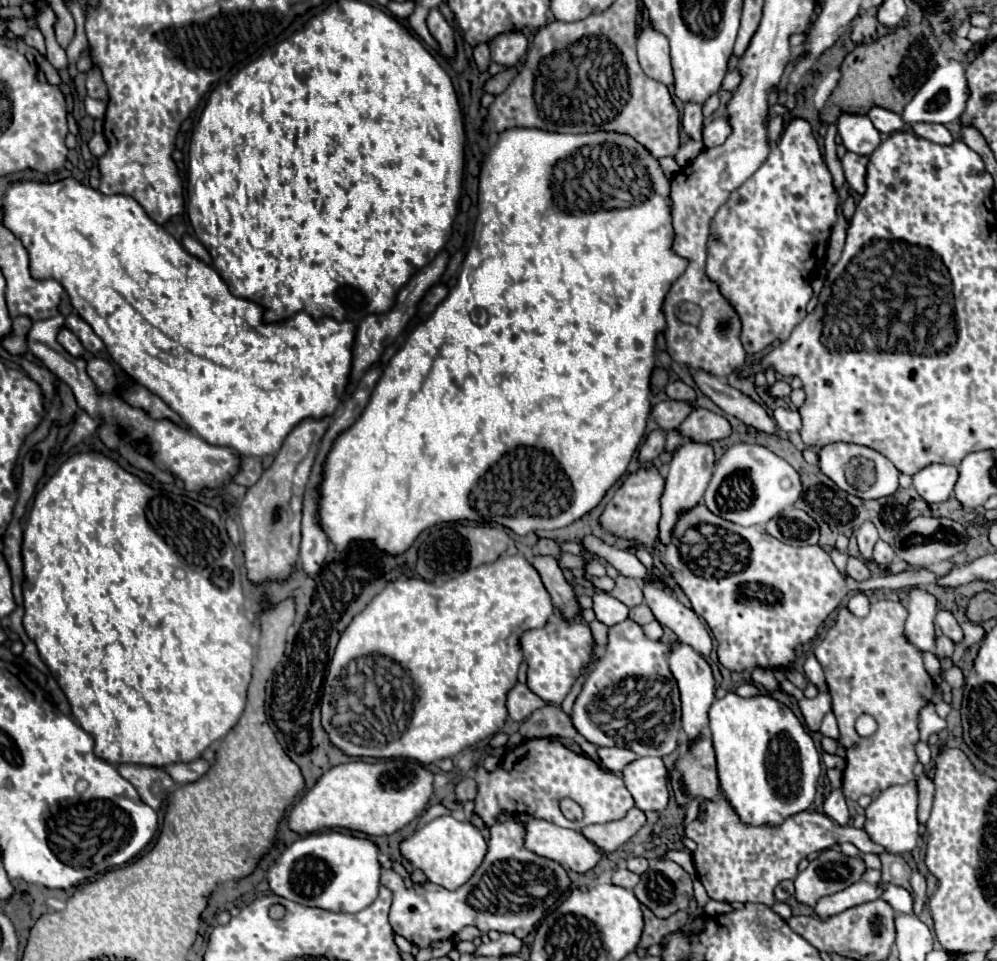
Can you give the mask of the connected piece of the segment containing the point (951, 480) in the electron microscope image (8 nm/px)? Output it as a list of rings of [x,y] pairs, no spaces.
[[[930,464],[912,476],[914,488],[930,504],[948,500],[952,496],[956,478],[958,478],[958,468],[948,464]]]

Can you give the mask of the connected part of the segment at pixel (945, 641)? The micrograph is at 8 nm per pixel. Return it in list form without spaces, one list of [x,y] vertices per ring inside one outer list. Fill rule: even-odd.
[[[938,636],[936,638],[936,656],[938,658],[948,658],[954,652],[954,642],[948,636]]]

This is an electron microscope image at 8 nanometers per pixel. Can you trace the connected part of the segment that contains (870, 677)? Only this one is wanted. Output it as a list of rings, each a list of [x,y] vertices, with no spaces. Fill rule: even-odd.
[[[878,600],[864,618],[856,618],[842,606],[836,624],[814,648],[832,694],[832,712],[838,720],[840,742],[846,748],[842,792],[854,802],[864,794],[872,796],[888,786],[904,784],[914,778],[912,770],[918,762],[916,744],[920,740],[918,712],[932,702],[934,680],[924,668],[924,652],[908,642],[904,624],[906,608],[900,602]],[[862,714],[870,714],[878,724],[878,730],[866,738],[854,728]]]

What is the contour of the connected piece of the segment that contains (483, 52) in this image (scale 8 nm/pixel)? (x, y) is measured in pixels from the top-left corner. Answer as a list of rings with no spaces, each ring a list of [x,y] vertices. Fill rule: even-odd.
[[[480,42],[474,46],[474,62],[486,70],[488,64],[490,64],[490,50],[488,50],[488,44],[486,42]]]

